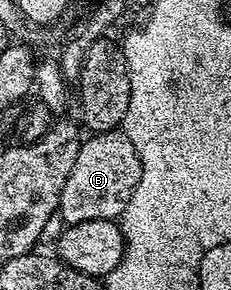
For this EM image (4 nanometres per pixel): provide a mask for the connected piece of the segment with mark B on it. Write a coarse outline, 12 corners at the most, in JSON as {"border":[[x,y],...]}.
{"border":[[123,129],[89,133],[66,176],[65,226],[119,219],[141,176]]}

